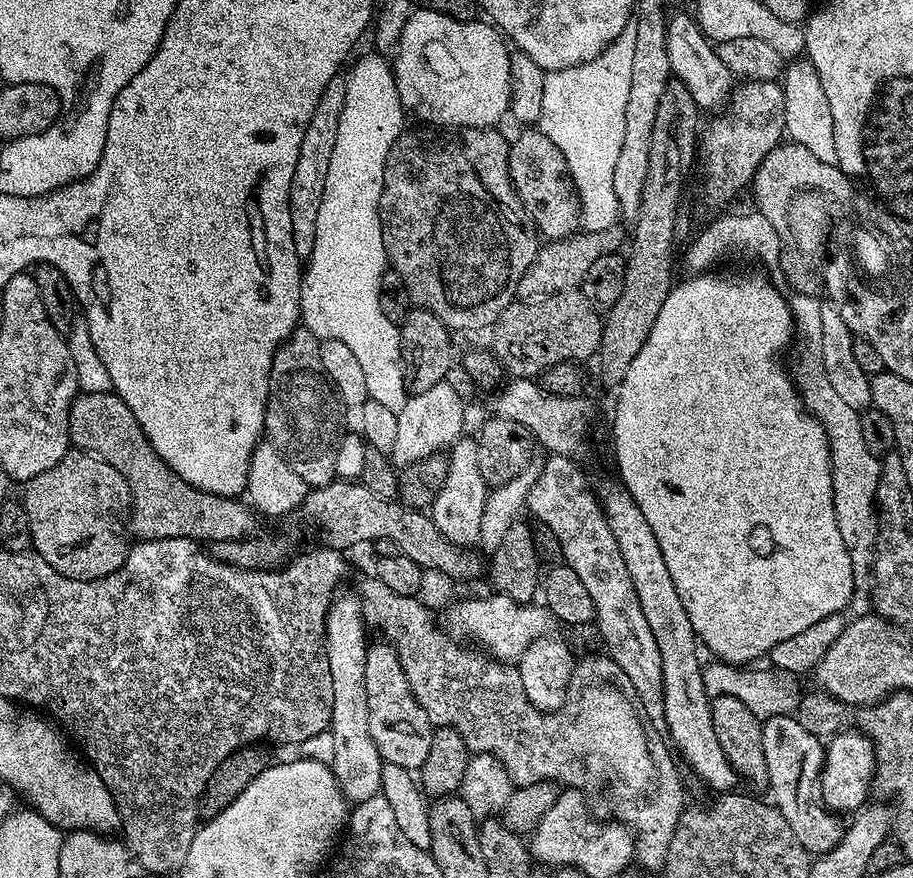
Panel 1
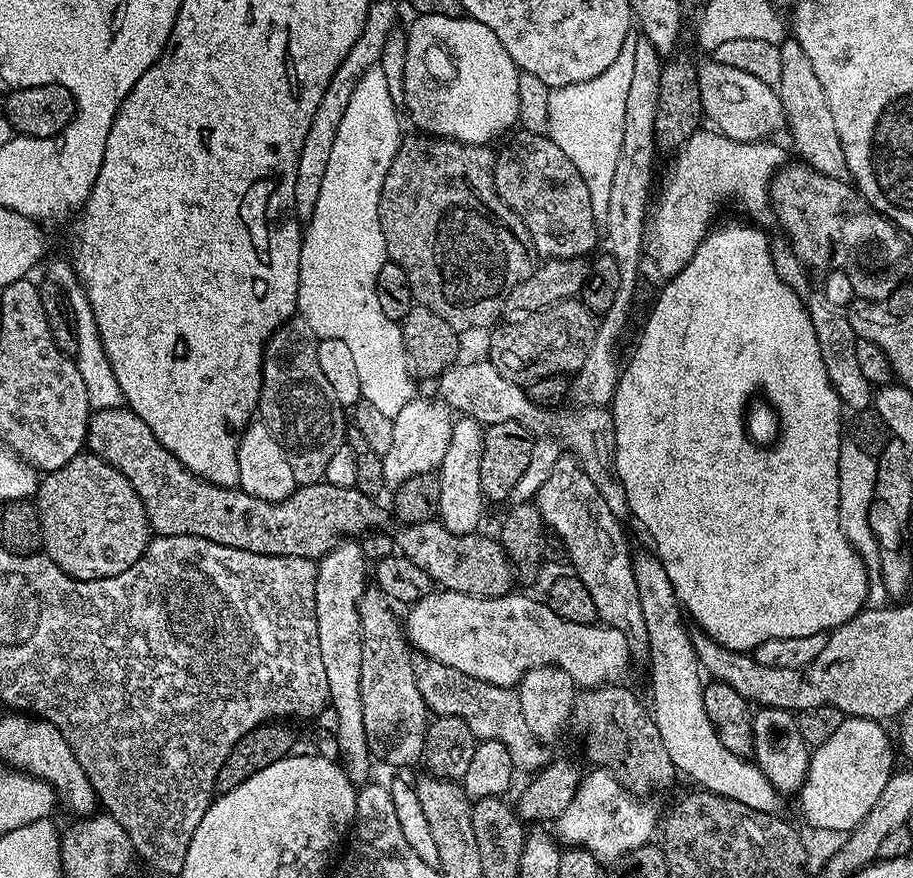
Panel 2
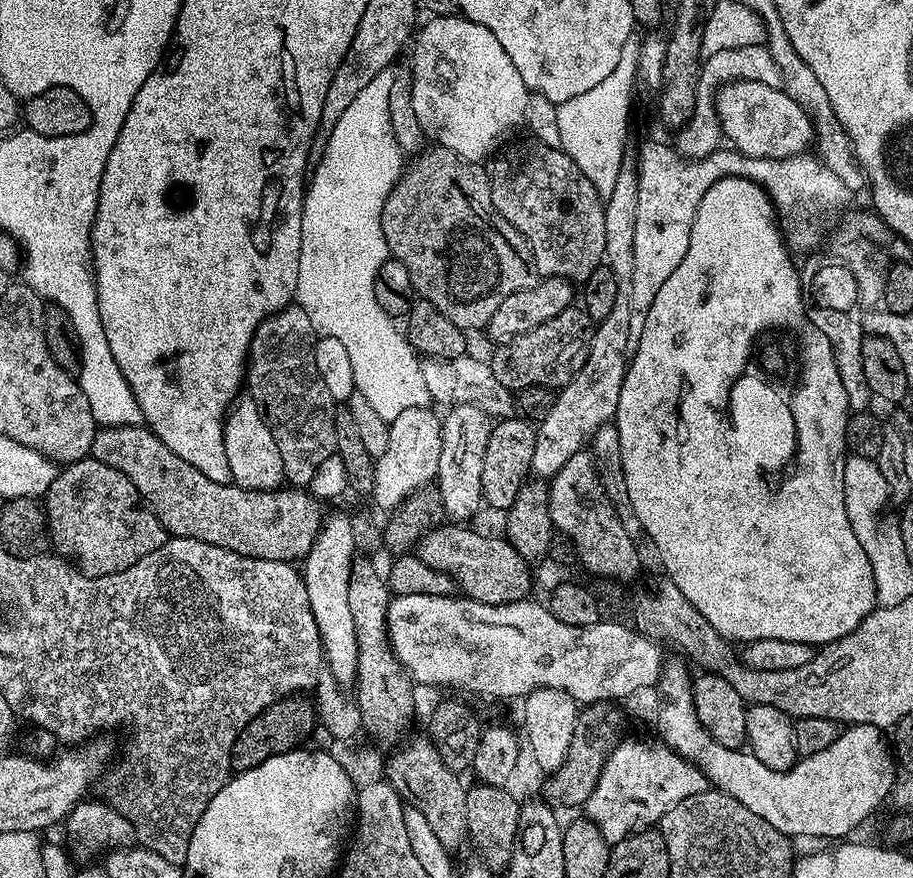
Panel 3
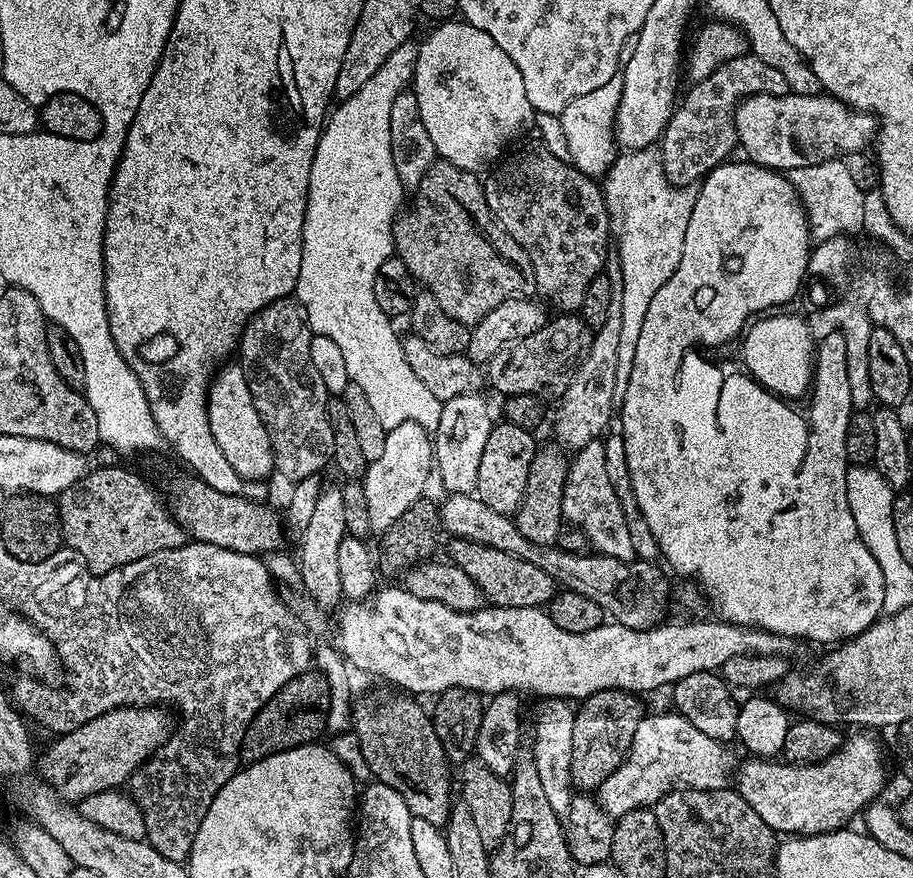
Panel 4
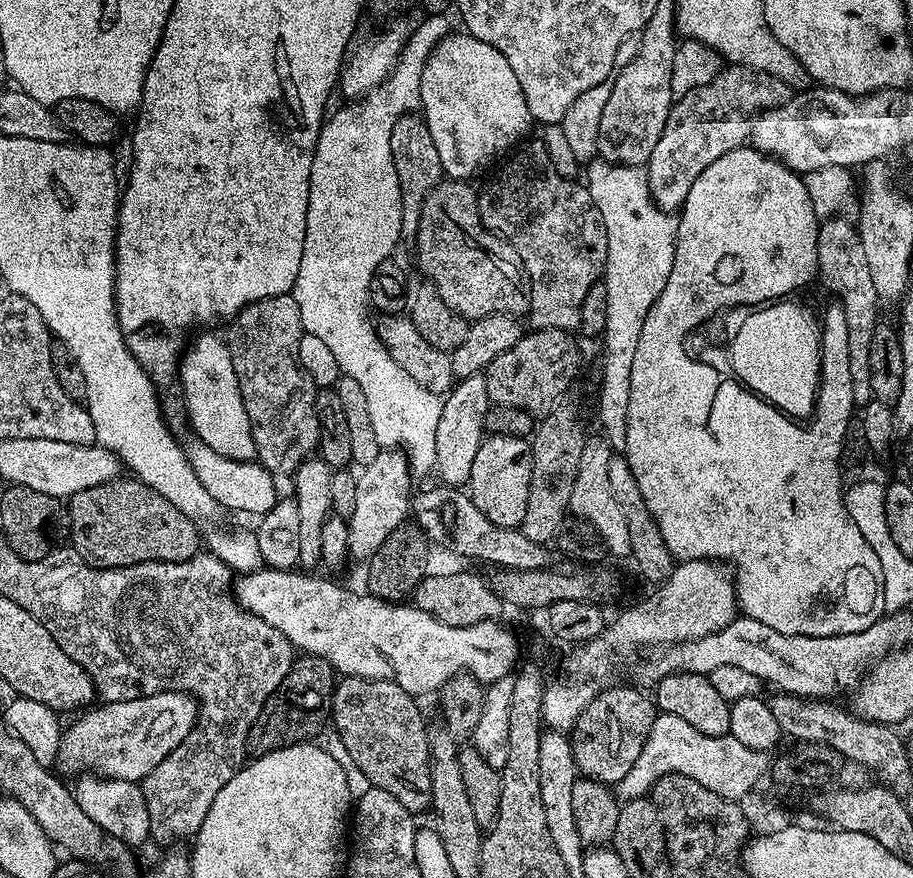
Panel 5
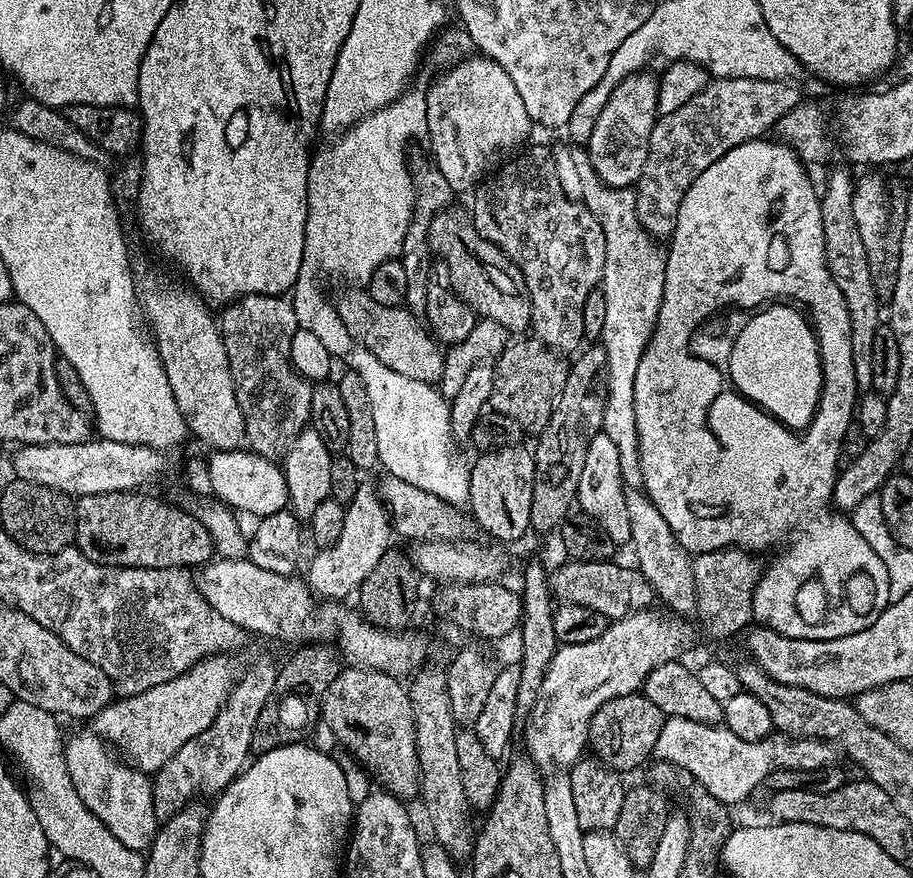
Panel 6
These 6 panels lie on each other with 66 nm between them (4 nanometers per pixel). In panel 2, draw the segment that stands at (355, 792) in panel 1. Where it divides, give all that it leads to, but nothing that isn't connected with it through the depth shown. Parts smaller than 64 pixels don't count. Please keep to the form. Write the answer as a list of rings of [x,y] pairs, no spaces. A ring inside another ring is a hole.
[[[345,538],[320,557],[316,570],[316,625],[318,650],[322,654],[322,670],[326,670],[331,711],[336,711],[334,735],[340,747],[342,767],[352,783],[360,786],[369,779],[370,753],[366,742],[366,726],[362,726],[362,642],[358,602],[364,592],[366,561],[359,543]]]

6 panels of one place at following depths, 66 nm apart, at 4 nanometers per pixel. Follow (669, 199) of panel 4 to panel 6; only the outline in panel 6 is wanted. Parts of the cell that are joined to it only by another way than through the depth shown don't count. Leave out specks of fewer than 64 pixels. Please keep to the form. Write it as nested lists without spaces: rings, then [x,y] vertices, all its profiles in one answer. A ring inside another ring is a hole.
[[[576,146],[572,148],[574,154],[574,162],[578,165],[578,175],[582,178],[582,194],[584,195],[582,203],[594,214],[594,218],[598,218],[598,226],[602,226],[602,234],[606,237],[606,262],[602,270],[602,279],[600,279],[600,289],[606,294],[606,322],[602,326],[602,334],[600,340],[606,350],[606,370],[608,371],[608,393],[606,394],[606,402],[604,403],[604,413],[602,414],[602,431],[606,434],[606,438],[614,441],[614,446],[618,446],[618,462],[622,465],[622,478],[628,488],[643,489],[642,482],[642,462],[638,454],[638,422],[634,422],[634,378],[638,374],[638,362],[642,362],[642,354],[646,350],[646,346],[652,337],[652,331],[656,325],[658,318],[658,310],[662,306],[662,294],[666,286],[666,252],[663,247],[660,248],[655,239],[649,236],[647,230],[642,226],[642,222],[636,213],[636,193],[631,187],[629,188],[612,188],[608,184],[604,184],[598,178],[598,174],[592,169],[592,163],[588,157],[587,151],[583,147]]]

